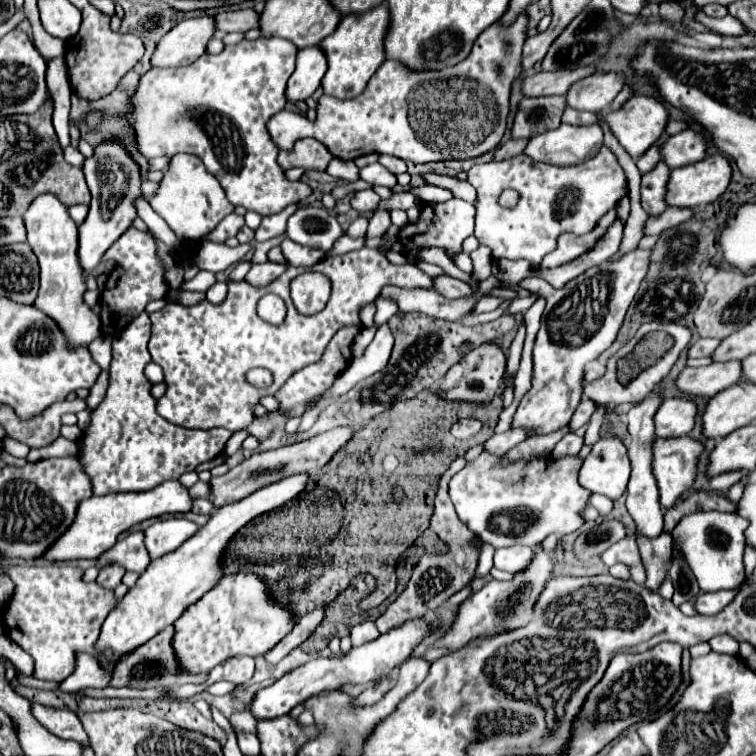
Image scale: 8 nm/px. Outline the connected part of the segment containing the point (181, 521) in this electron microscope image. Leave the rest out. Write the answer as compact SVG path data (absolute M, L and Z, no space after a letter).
M168 518L168 520L154 522L144 532L150 558L160 558L160 556L176 550L188 538L192 538L198 530L200 530L200 526L186 518Z

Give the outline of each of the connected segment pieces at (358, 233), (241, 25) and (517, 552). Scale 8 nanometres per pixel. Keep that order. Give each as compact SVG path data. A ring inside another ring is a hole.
M360 216L360 218L356 218L352 224L350 224L350 228L348 228L348 236L350 238L364 238L366 236L366 226L368 226L368 220L364 218L364 216Z
M250 8L220 12L214 16L214 22L216 22L216 30L222 32L246 32L250 28L258 28L258 12Z
M508 546L496 548L494 552L494 566L506 572L520 572L528 566L532 558L532 548L528 546Z

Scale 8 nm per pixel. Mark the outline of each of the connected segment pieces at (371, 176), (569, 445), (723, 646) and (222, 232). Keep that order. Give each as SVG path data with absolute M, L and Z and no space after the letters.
M379 162L364 166L360 170L360 178L366 180L368 184L382 184L382 186L390 186L390 188L394 188L398 184L396 176L390 170L386 170Z
M566 434L554 448L552 456L554 458L564 458L564 456L576 456L582 448L582 438L578 434Z
M714 636L710 642L714 652L726 652L726 654L738 654L738 642L730 636Z
M232 212L210 234L206 234L202 240L208 240L208 242L226 242L230 236L236 236L242 226L244 226L244 216Z

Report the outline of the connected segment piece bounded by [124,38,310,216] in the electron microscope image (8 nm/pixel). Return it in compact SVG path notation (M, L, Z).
M258 38L258 40L242 40L234 46L226 46L220 54L202 54L192 66L184 68L152 68L148 70L136 92L130 96L132 110L124 116L128 118L138 152L152 160L156 156L172 156L178 152L196 154L206 170L218 178L228 200L236 206L244 206L246 210L254 210L262 216L276 214L284 206L292 202L300 202L310 194L310 188L302 182L288 182L284 178L284 170L278 166L278 146L272 142L266 122L276 112L286 106L284 88L294 72L298 48L292 42L282 38Z

